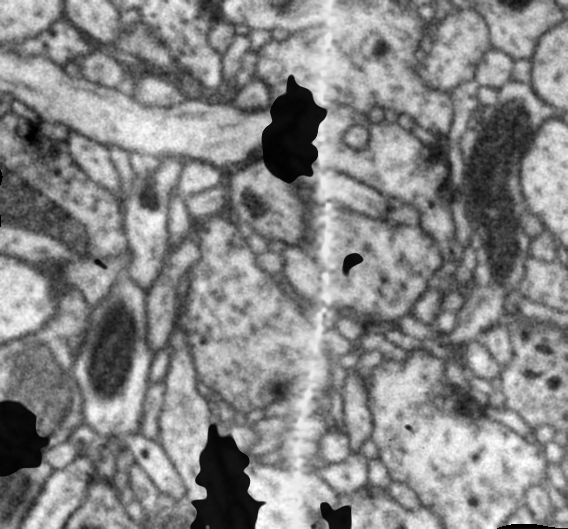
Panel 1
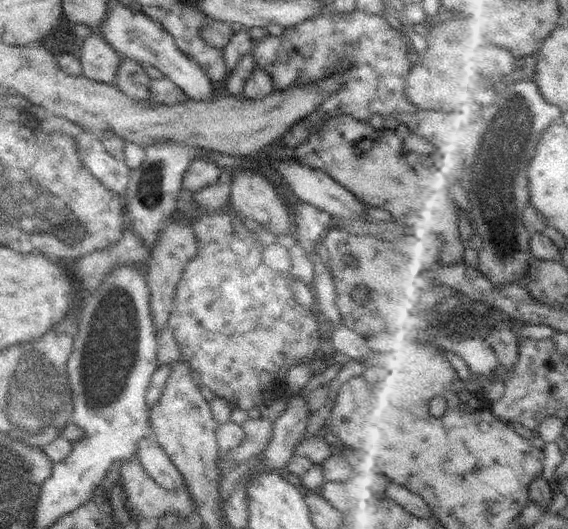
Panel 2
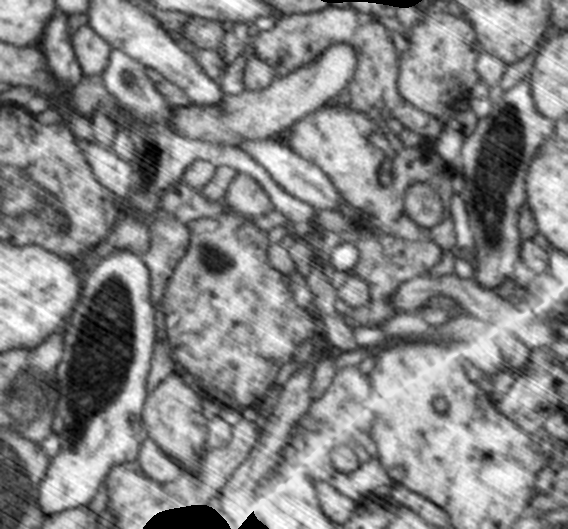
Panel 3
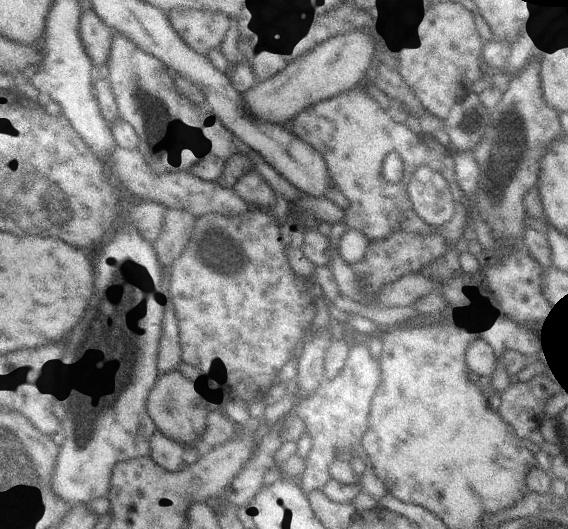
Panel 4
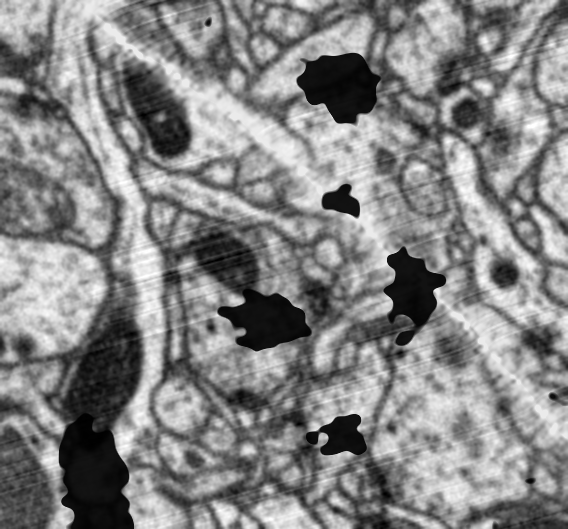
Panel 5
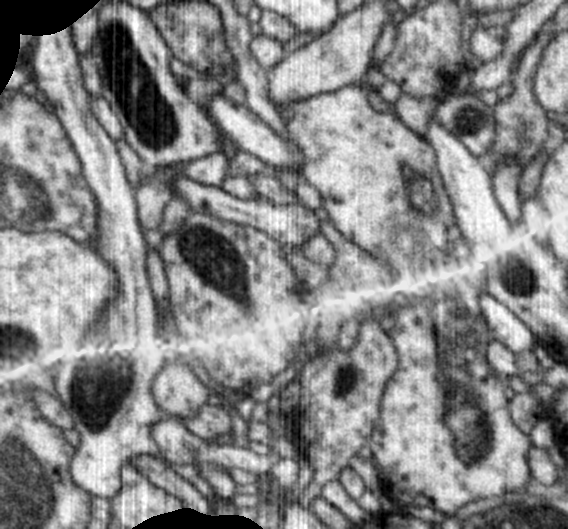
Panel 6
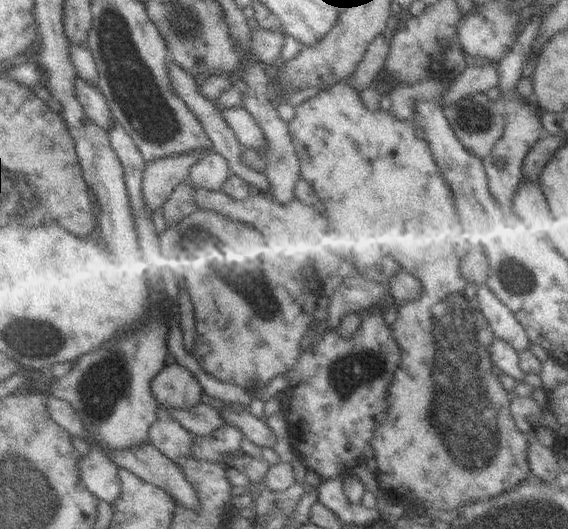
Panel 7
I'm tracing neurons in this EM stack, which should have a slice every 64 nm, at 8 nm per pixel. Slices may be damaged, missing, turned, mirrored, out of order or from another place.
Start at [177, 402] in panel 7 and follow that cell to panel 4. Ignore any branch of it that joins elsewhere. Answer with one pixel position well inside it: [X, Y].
[179, 408]

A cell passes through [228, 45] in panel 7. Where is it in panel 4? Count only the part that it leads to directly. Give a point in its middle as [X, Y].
[204, 31]

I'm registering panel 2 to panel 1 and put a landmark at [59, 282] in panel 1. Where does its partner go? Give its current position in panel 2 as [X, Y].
[58, 280]

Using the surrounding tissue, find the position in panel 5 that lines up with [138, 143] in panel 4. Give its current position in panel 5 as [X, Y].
[145, 149]

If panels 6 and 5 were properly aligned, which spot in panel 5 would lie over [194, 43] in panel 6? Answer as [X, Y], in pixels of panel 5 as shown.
[194, 35]

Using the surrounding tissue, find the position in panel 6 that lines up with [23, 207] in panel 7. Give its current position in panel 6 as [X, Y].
[24, 207]

